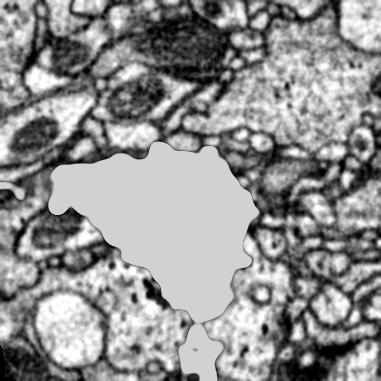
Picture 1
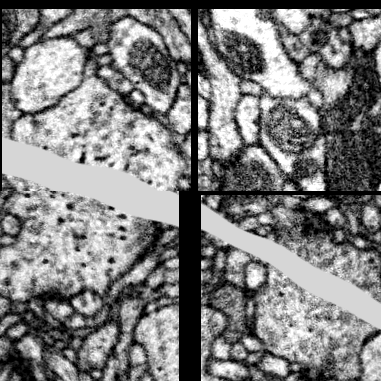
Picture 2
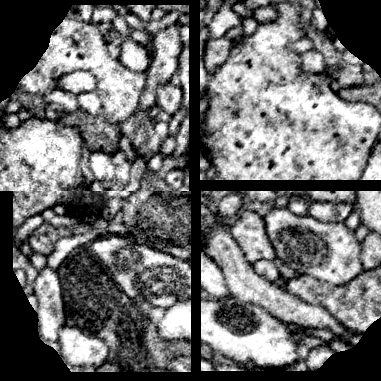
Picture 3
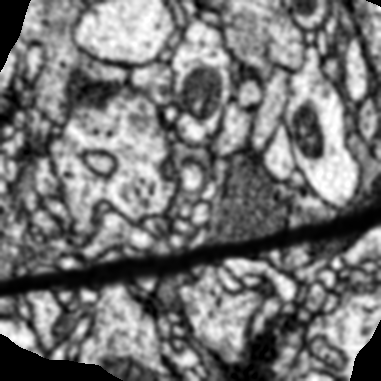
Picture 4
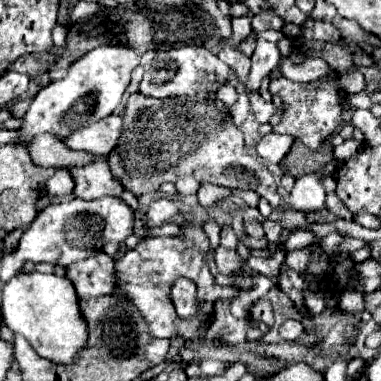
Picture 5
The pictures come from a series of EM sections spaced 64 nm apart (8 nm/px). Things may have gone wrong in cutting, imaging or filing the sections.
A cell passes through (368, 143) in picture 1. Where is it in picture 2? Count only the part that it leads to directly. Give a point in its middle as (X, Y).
(279, 367)

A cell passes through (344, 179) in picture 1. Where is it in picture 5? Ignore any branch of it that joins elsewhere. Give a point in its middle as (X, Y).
(308, 198)

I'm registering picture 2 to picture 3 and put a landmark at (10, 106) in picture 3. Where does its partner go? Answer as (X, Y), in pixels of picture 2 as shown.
(291, 379)

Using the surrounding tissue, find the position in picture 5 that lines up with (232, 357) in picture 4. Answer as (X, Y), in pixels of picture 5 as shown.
(340, 84)

